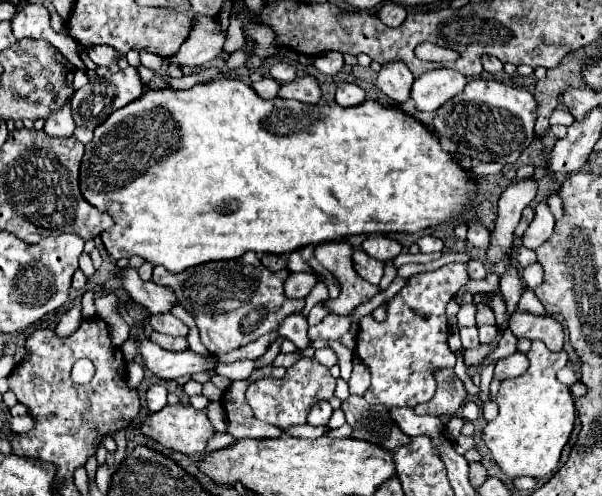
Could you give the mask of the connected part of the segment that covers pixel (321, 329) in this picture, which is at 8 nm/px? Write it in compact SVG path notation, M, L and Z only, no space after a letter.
M327 314L317 326L309 328L309 340L315 340L315 338L323 338L323 340L339 338L353 350L355 348L355 338L349 334L351 320L353 320L353 314L345 314L345 316Z

